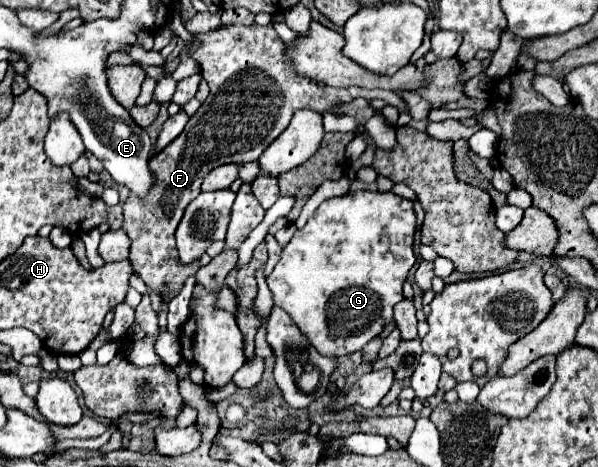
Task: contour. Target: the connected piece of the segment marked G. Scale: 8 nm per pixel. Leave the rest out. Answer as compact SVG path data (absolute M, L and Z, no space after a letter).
M359 190L325 200L283 248L279 264L267 278L275 306L283 308L293 318L293 322L323 356L359 352L371 338L383 332L383 328L393 320L393 306L403 300L403 282L415 264L413 234L413 204L393 192L383 194Z

